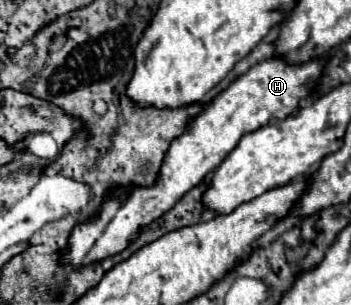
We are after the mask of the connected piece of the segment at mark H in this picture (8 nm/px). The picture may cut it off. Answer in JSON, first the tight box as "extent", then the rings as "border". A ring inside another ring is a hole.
{"extent":[59,59,323,267],"border":[[[267,59],[235,83],[223,89],[213,101],[189,123],[183,135],[173,139],[159,169],[159,177],[151,187],[111,187],[101,201],[97,215],[85,223],[77,223],[67,239],[67,249],[59,253],[59,261],[71,267],[83,267],[121,253],[139,237],[139,231],[167,213],[189,189],[197,187],[225,157],[235,149],[239,139],[271,121],[283,121],[299,109],[299,101],[307,99],[311,87],[323,73],[323,61],[313,59],[303,65],[287,65],[281,59]]]}

